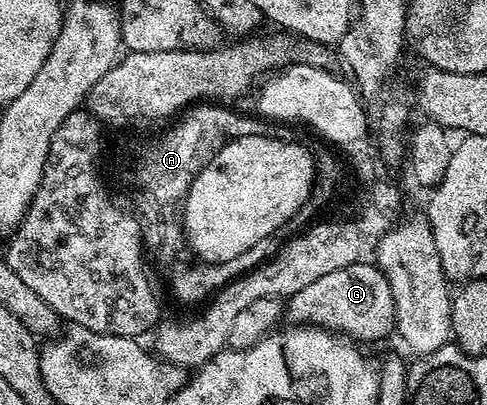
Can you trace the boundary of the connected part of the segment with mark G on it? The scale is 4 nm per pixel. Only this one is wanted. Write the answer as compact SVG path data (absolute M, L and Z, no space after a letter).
M366 263L332 270L332 274L324 274L324 278L316 278L316 282L304 286L304 290L289 297L284 308L285 319L298 326L329 328L355 342L382 340L389 332L393 333L396 325L392 286L377 263Z

